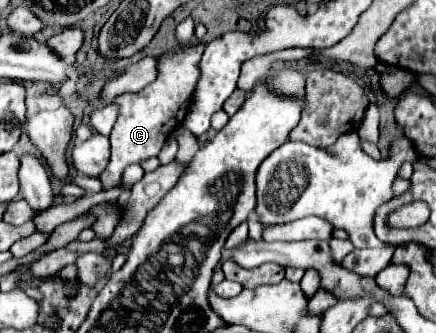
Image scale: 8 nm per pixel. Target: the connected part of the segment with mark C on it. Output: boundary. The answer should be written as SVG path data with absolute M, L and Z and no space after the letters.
M197 44L197 46L181 48L177 52L167 52L165 56L161 56L159 76L153 84L145 86L143 90L139 90L135 94L121 94L119 98L115 98L115 102L121 108L119 108L119 118L109 136L111 162L105 168L105 172L99 176L103 190L117 188L121 184L121 174L123 174L125 166L143 162L151 156L159 156L169 134L181 126L181 122L187 114L187 108L191 104L193 90L201 76L199 62L201 62L203 48L205 48L203 44Z

